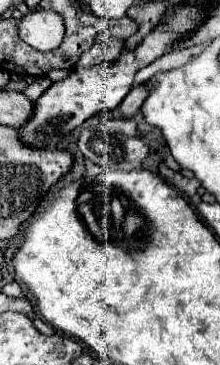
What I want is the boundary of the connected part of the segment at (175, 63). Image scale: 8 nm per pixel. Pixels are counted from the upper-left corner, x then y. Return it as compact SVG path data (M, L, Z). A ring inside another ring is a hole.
M193 45L193 47L177 49L177 51L169 53L169 55L163 55L161 59L153 61L151 65L147 65L145 69L141 69L141 71L135 75L135 85L145 83L147 79L151 79L151 77L157 75L157 73L163 73L163 71L169 71L169 69L177 69L177 67L187 65L187 63L189 63L193 57L197 57L201 51L203 51L203 45Z

